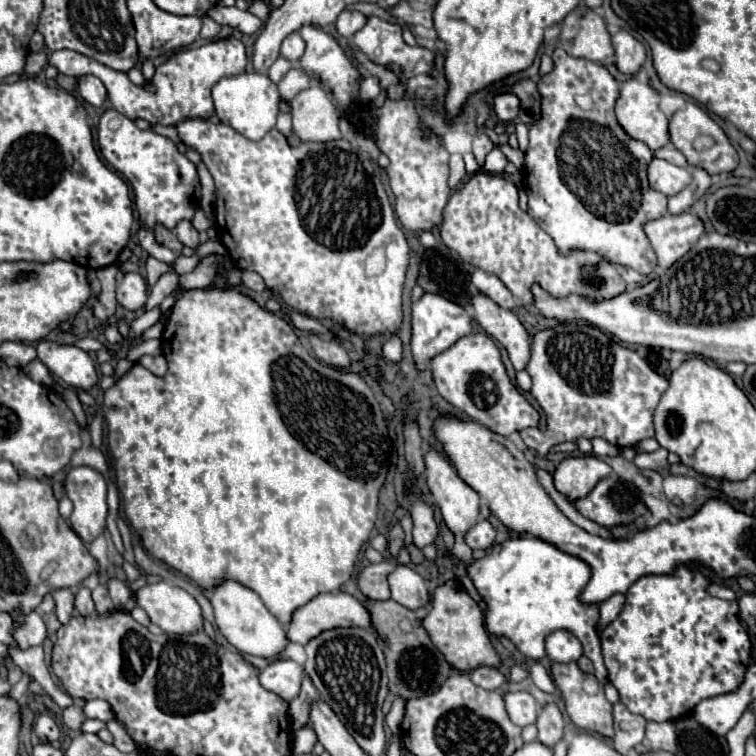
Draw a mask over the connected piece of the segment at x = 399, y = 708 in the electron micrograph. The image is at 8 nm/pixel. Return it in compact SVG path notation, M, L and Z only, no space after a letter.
M397 698L397 702L393 702L389 714L385 716L385 722L387 722L387 726L391 728L393 734L399 732L399 724L401 724L401 720L403 720L403 712L405 712L405 700Z

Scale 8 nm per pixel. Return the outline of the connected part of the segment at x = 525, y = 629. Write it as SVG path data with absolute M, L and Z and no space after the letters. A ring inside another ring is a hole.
M517 536L511 542L495 544L481 560L463 566L487 604L485 628L489 634L511 640L525 658L541 660L545 656L545 638L549 632L569 630L583 644L583 654L593 662L597 680L607 684L601 642L595 630L599 608L589 608L577 600L581 588L589 582L589 566L583 560L533 536Z

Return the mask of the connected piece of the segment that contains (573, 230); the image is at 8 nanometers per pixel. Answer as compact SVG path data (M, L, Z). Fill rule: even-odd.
M561 46L553 52L553 72L539 78L541 92L541 120L529 130L529 148L525 152L525 184L529 196L529 216L555 240L561 254L571 250L597 252L607 262L629 266L641 274L651 274L657 266L655 252L643 232L645 222L667 214L667 196L653 192L647 182L647 166L653 152L647 144L625 134L615 118L615 100L619 96L619 82L597 62L569 56ZM589 96L589 110L579 106L579 100Z

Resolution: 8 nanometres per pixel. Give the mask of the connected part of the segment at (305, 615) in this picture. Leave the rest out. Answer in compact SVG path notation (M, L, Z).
M347 592L319 594L309 604L297 608L297 612L293 614L291 624L287 626L287 636L289 636L291 642L307 644L313 636L319 636L323 630L329 630L329 628L349 628L349 626L357 626L357 628L371 626L371 614L369 614L369 610L355 596L351 596Z

